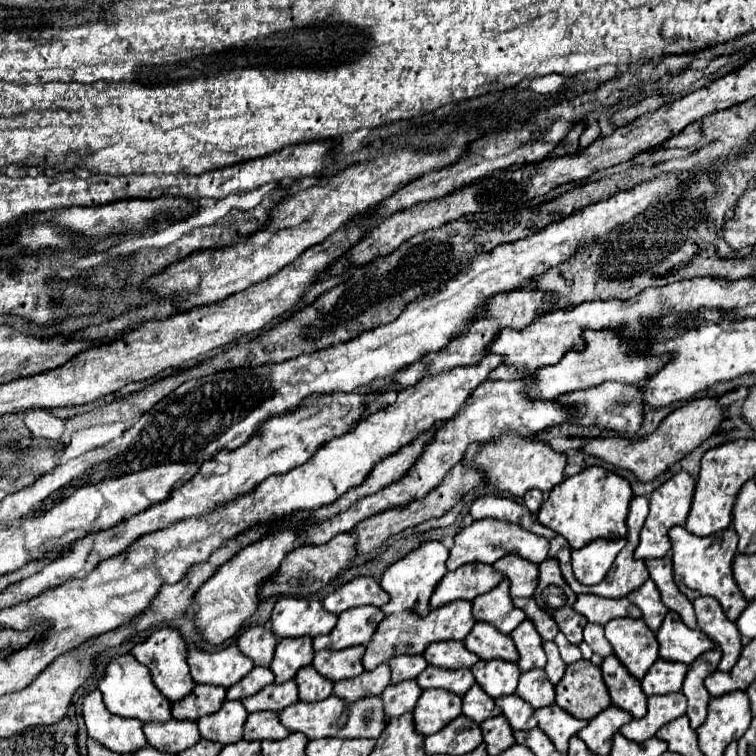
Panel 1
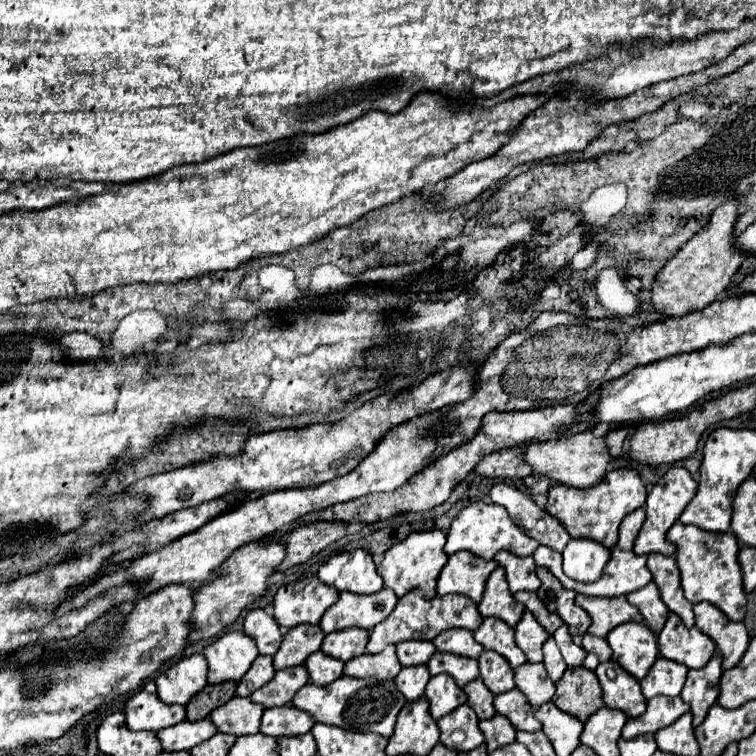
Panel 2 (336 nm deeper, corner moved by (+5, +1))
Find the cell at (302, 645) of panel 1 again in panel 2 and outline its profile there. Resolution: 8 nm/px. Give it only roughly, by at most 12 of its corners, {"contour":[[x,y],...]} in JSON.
{"contour":[[318,625],[292,627],[274,655],[274,669],[304,665],[320,649]]}

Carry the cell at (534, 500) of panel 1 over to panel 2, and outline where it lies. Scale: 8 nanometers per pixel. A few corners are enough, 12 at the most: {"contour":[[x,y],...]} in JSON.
{"contour":[[532,475],[524,477],[524,485],[532,495],[548,493],[550,481]]}

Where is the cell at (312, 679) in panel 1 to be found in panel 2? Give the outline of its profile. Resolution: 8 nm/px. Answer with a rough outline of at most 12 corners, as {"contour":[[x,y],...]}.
{"contour":[[316,651],[308,657],[310,683],[328,685],[344,663]]}

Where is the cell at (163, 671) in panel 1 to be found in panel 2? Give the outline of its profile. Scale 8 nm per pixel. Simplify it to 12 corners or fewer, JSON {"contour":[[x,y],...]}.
{"contour":[[190,655],[154,681],[160,701],[186,705],[206,685],[208,663]]}

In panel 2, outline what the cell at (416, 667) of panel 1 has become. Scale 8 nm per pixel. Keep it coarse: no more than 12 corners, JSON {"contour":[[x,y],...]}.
{"contour":[[432,641],[396,645],[402,667],[426,665],[436,647]]}

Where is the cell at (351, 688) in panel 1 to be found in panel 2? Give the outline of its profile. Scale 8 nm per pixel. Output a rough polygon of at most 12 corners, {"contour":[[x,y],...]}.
{"contour":[[396,647],[364,653],[344,665],[358,679],[394,679],[400,673]]}

